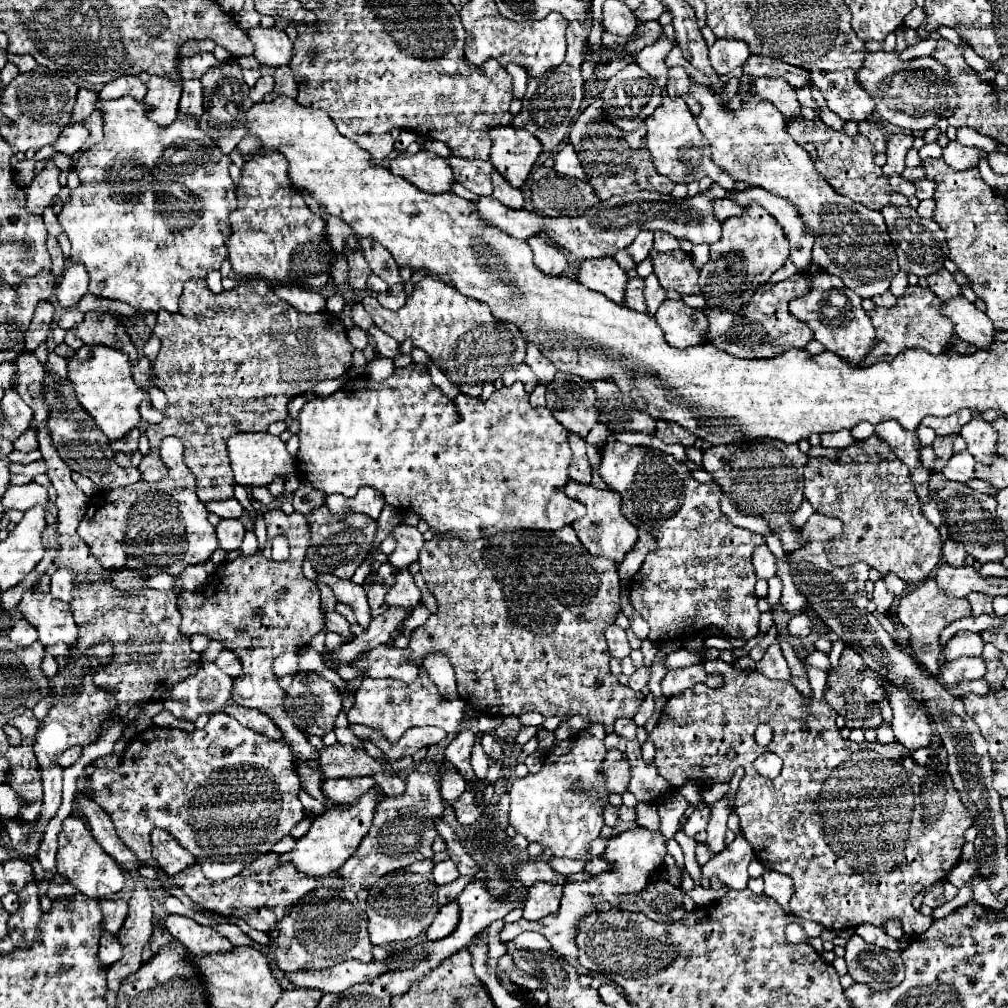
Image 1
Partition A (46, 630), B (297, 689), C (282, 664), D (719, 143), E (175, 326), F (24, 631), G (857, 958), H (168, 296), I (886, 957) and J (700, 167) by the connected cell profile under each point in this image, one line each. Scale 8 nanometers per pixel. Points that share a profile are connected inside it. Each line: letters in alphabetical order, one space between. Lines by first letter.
A
B
C
D
E
F
G I
H
J

